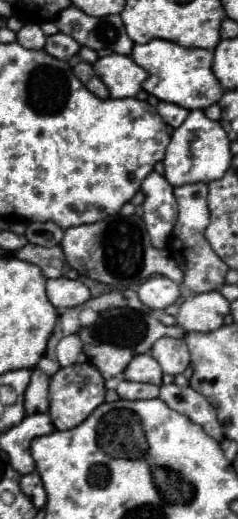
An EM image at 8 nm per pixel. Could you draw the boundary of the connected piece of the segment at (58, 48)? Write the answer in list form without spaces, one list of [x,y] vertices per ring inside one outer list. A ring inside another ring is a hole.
[[[56,33],[56,35],[50,35],[46,37],[46,45],[44,45],[46,53],[50,53],[52,57],[58,57],[58,59],[72,59],[74,55],[78,55],[80,51],[80,43],[76,43],[70,35],[64,35],[64,33]]]

